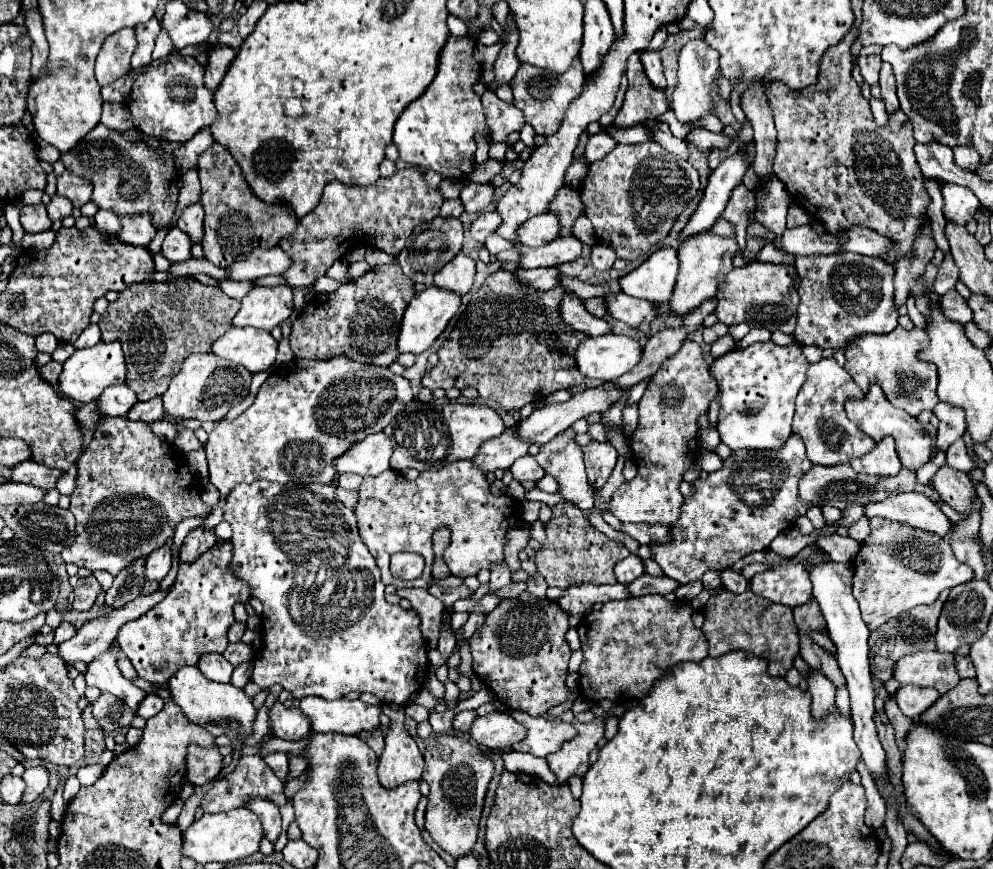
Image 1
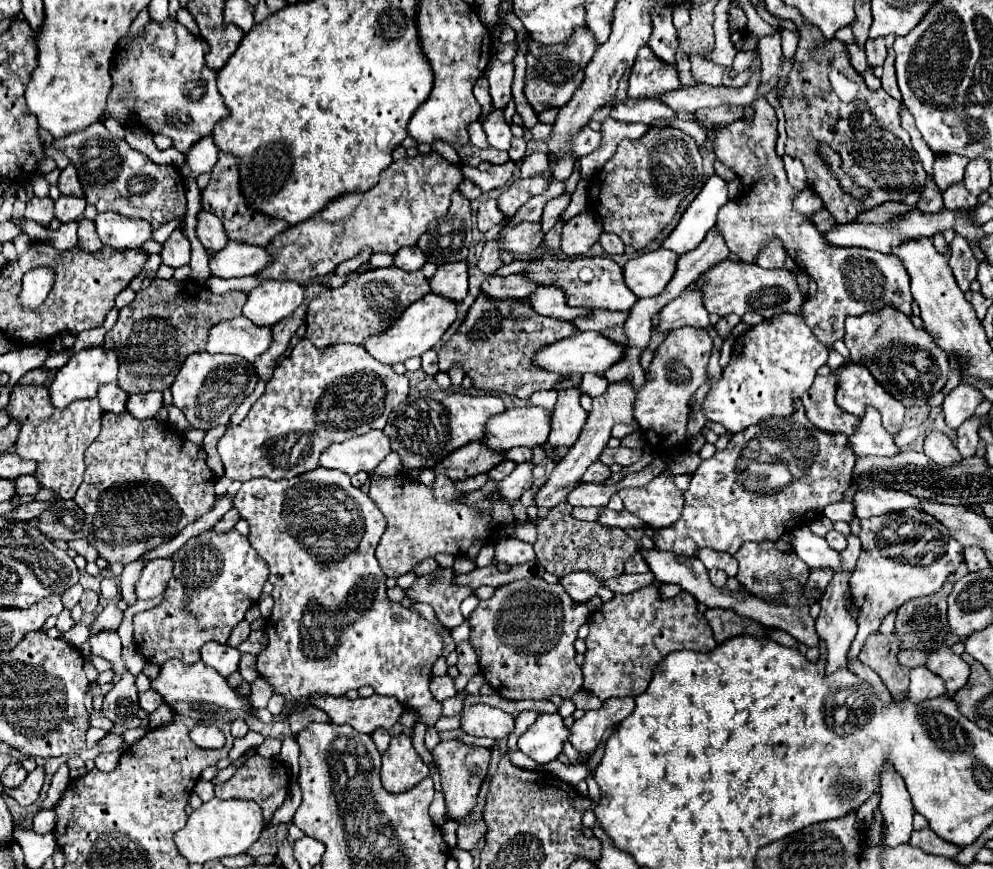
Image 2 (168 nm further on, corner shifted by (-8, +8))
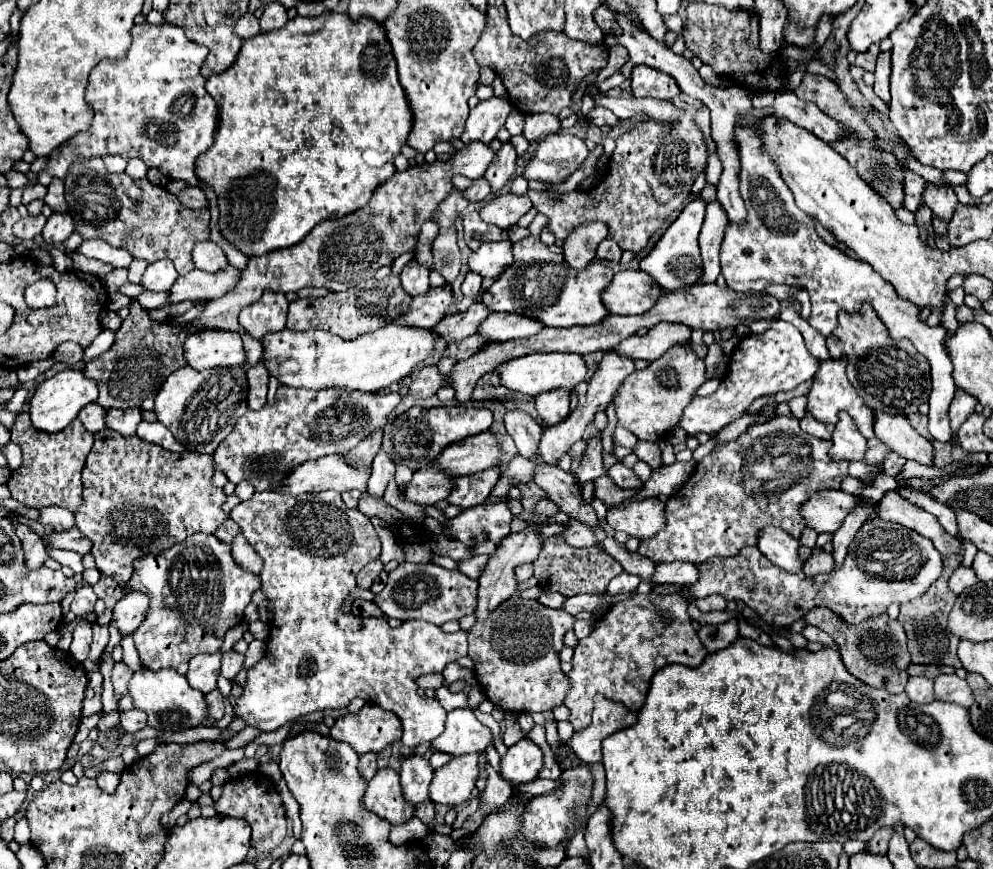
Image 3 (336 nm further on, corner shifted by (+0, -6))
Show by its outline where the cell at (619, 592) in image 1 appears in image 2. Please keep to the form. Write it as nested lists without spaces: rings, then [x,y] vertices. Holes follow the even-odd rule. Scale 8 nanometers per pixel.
[[[591,572],[567,574],[559,580],[559,584],[575,602],[587,602],[593,596],[599,596],[603,602],[609,602],[613,598],[609,588],[599,588],[599,578],[591,576]]]

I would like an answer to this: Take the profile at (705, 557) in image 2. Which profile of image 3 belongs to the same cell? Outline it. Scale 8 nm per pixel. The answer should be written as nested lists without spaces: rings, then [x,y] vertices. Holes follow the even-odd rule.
[[[671,562],[671,564],[659,564],[657,572],[653,576],[653,582],[675,582],[675,584],[691,584],[699,580],[699,568],[691,562]]]

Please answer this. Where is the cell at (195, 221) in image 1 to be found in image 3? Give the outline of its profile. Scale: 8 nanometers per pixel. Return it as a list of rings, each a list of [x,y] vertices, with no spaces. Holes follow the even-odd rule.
[[[209,240],[199,242],[199,246],[195,246],[193,262],[195,262],[195,268],[205,270],[205,272],[217,272],[217,270],[227,268],[227,258],[225,258],[223,250]]]

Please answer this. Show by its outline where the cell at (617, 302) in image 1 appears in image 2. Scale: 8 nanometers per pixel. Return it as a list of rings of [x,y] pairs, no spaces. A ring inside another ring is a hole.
[[[543,250],[535,258],[529,260],[527,270],[523,272],[531,282],[539,286],[557,286],[563,290],[569,306],[581,306],[587,310],[603,308],[603,310],[621,310],[627,312],[633,308],[637,298],[631,294],[631,290],[623,282],[623,272],[617,262],[611,258],[589,258],[579,256],[573,260],[557,260],[553,250]]]

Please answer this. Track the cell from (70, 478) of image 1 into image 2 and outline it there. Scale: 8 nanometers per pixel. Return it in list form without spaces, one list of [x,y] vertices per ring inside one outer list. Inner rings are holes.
[[[21,476],[15,480],[15,488],[17,488],[17,496],[25,496],[31,494],[35,496],[39,492],[39,484],[35,484],[33,476]]]

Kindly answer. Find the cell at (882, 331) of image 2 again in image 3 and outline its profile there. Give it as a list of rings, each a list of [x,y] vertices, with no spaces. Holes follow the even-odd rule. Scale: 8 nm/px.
[[[863,304],[857,314],[839,312],[839,326],[827,338],[827,348],[833,358],[847,358],[847,378],[869,408],[909,416],[929,400],[931,374],[927,358],[923,358],[909,340],[893,340],[869,304]]]

